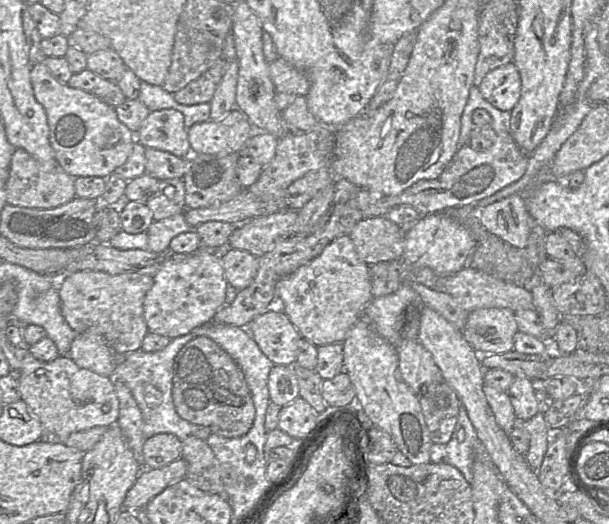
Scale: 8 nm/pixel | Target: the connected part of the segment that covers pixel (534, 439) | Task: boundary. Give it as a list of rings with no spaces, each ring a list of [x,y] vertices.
[[[541,411],[529,420],[523,421],[523,423],[530,434],[530,446],[524,456],[534,470],[539,470],[553,433],[548,427],[544,414]]]

